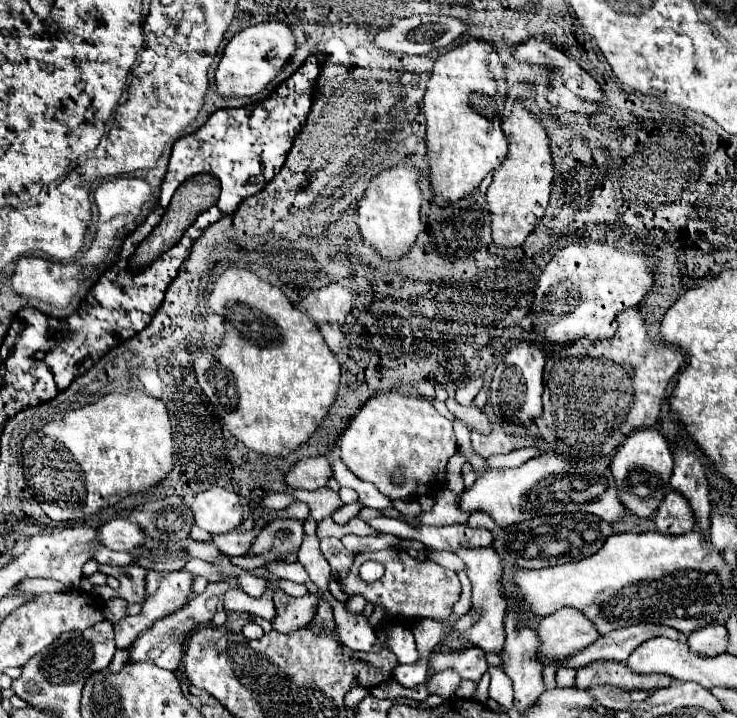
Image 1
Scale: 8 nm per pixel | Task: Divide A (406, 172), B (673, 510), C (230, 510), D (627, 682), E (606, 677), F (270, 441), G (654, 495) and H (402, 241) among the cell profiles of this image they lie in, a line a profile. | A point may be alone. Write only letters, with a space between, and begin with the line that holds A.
A H
B
C
D E
F
G

